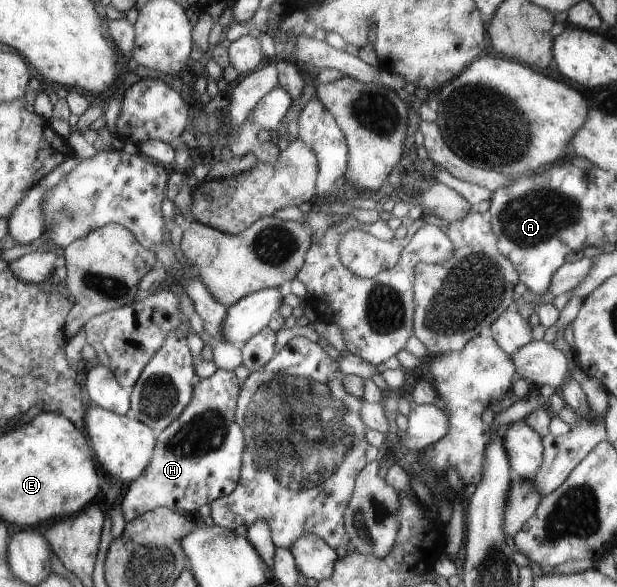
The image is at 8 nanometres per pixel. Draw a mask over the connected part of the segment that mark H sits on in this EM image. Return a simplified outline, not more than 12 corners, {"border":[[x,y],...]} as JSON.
{"border":[[235,372],[199,380],[129,483],[126,522],[185,513],[238,487]]}

